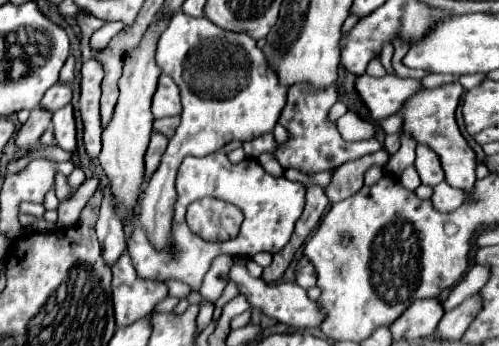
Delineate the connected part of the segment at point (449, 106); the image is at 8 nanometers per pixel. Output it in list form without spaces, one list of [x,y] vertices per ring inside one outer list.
[[[449,83],[437,89],[421,89],[417,95],[413,95],[405,103],[405,107],[401,109],[401,115],[403,115],[403,131],[411,133],[419,143],[429,145],[439,155],[443,171],[447,171],[445,181],[455,189],[463,189],[467,195],[465,203],[471,203],[475,181],[477,181],[475,177],[477,157],[475,157],[475,151],[465,141],[465,137],[461,135],[457,119],[455,119],[455,109],[459,105],[461,95],[463,95],[461,83]]]

